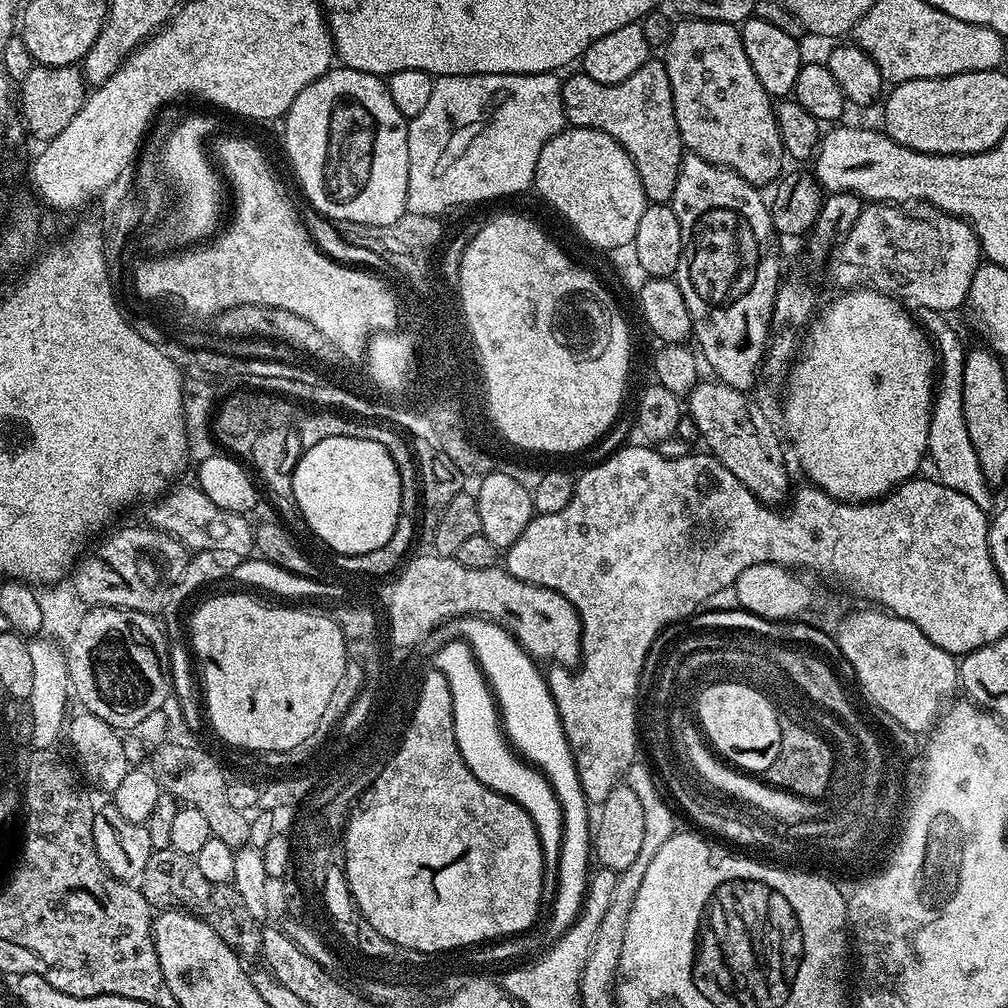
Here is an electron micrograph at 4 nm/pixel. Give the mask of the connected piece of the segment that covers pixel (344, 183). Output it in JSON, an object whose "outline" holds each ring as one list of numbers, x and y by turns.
{"outline":[[333,67,294,98,283,124,288,160,308,195,308,204,321,216,332,222,349,220,386,226,404,215,408,206,408,120,394,106,381,77,353,68]]}

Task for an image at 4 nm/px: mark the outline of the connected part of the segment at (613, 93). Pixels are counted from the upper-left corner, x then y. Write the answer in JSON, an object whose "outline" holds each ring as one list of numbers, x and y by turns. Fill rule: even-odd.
{"outline":[[648,59,641,68,634,70,634,74,630,74,630,78,626,78,626,82,617,84,594,82,594,78,583,74,565,75,560,89,565,121,574,128,593,128,610,134,610,138,630,154,649,201,668,204,674,194,674,182,678,178,685,146,678,134,670,74,666,74,663,59]]}

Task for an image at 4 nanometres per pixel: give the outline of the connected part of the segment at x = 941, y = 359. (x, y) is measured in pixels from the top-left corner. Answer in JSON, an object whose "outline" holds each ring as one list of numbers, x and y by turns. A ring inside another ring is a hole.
{"outline":[[920,307,915,309,914,316,933,339,938,353,938,375,934,388,931,426,928,427,927,451,929,461,932,460,936,470,935,477,940,484,966,494,979,509,991,511,994,504,990,492,992,488,981,472,981,464,970,440,970,432,966,427,965,414,962,410,962,383,965,378,967,345,963,344,957,330,950,322,949,313,932,310,930,307]]}

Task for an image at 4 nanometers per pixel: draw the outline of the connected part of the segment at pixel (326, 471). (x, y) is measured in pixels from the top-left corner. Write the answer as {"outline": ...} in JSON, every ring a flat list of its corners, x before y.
{"outline":[[328,437,323,438,319,443,318,448,312,449,312,453,308,454,304,451,300,460,296,462,295,468,292,471,292,486,294,490,294,498,297,500,297,505,300,507,300,514,307,517,309,530,313,537,321,540,328,548,333,548,334,553,341,556,362,555,368,551,378,550,379,547,386,546,392,537,397,535,396,527,402,519,401,500,403,498,403,486,400,484,398,466,395,465,394,458,387,452,386,446,380,445,374,441,364,441,362,438,354,437]]}

